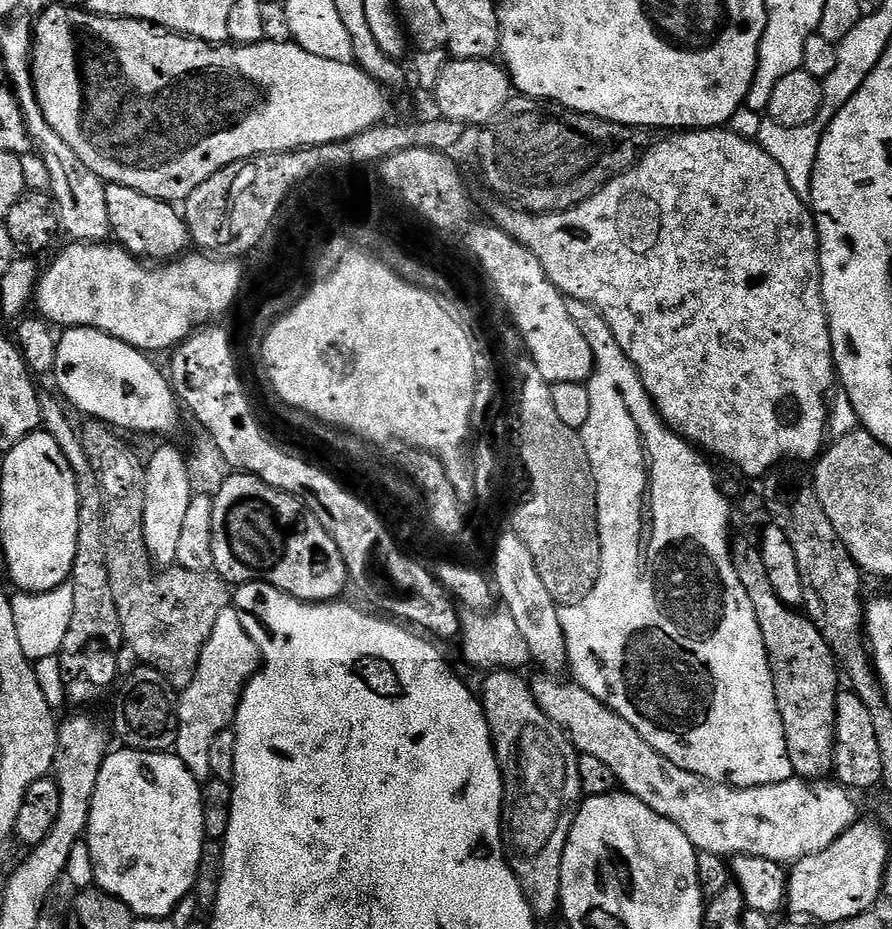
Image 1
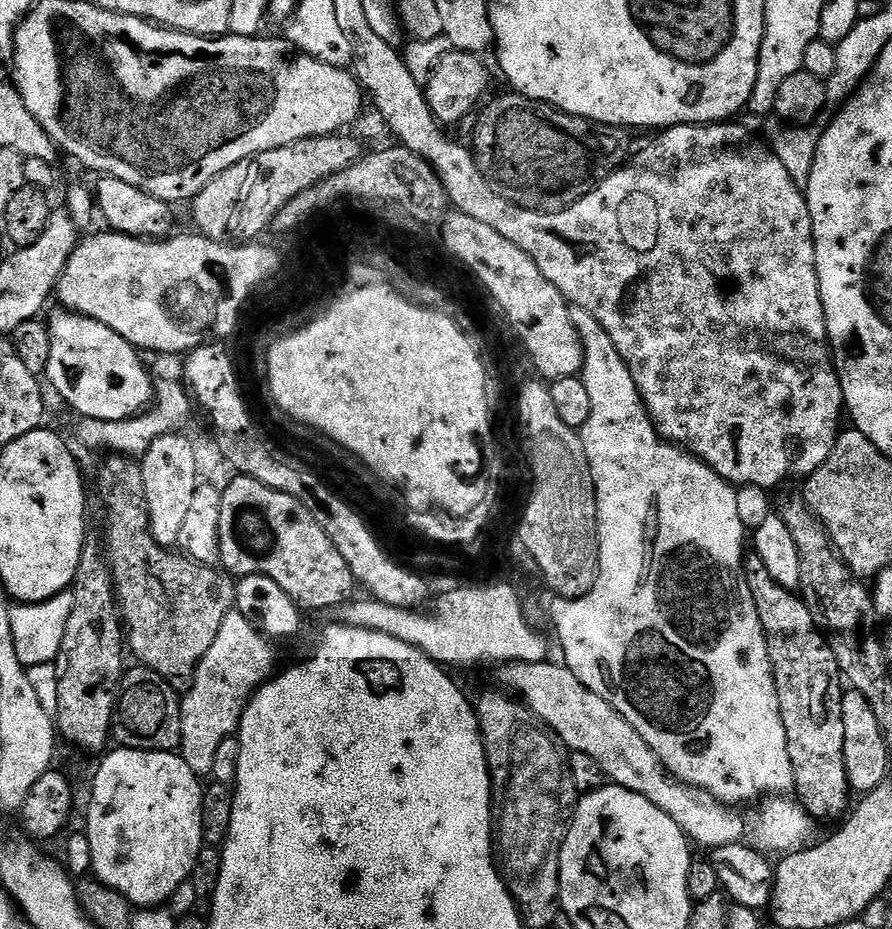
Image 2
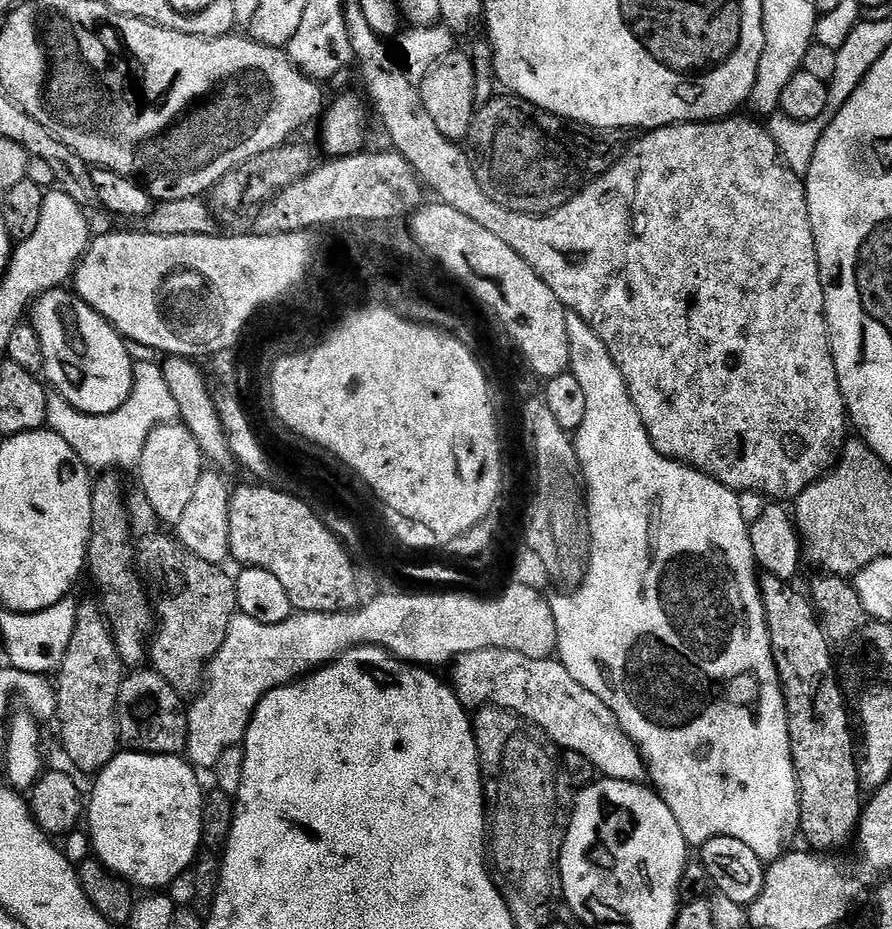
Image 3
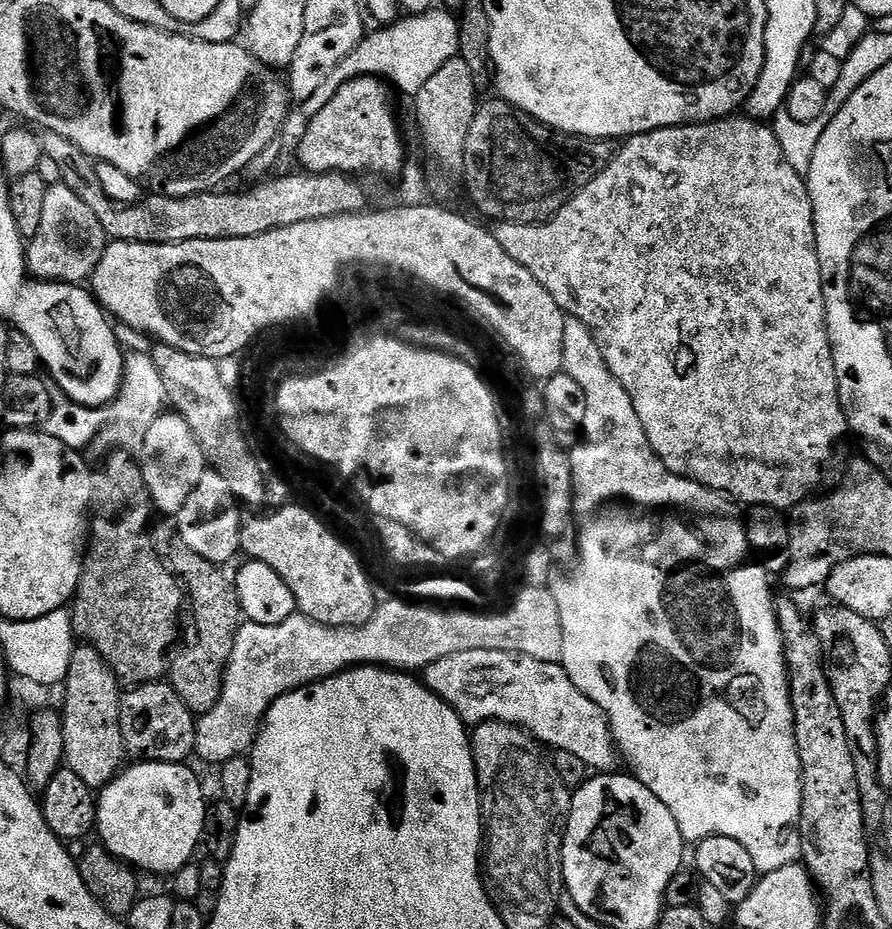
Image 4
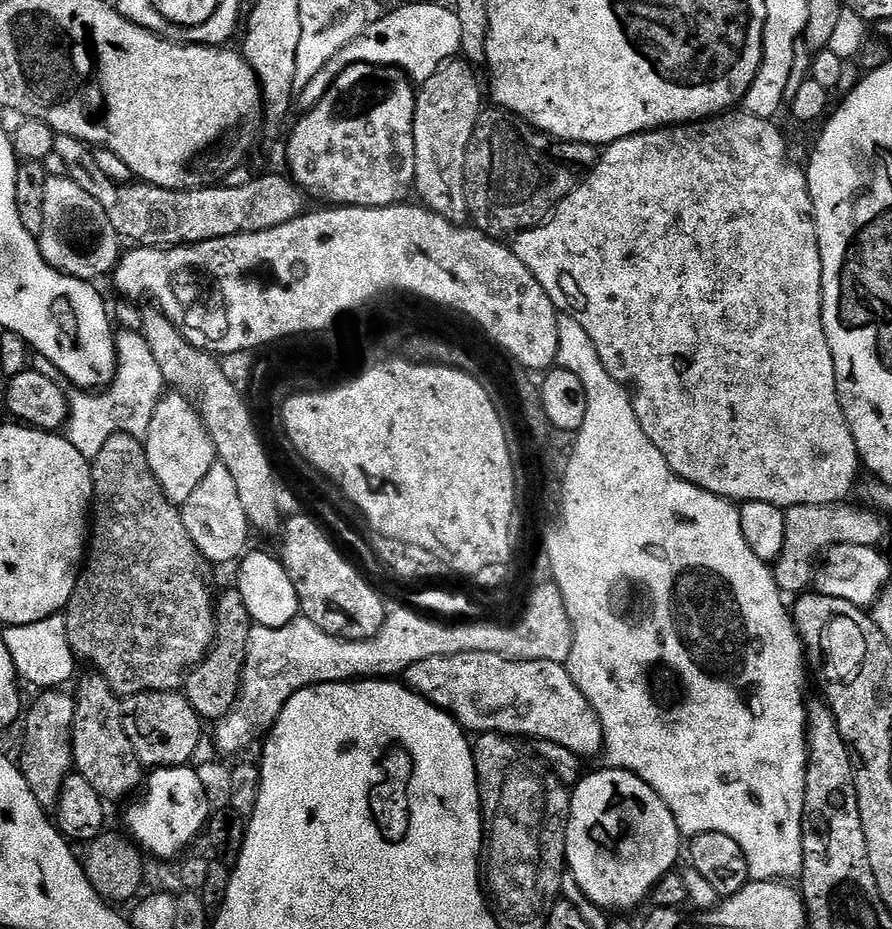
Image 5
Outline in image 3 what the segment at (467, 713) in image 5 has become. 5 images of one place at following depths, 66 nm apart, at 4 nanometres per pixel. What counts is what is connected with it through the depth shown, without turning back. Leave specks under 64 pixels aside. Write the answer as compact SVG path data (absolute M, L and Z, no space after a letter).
M474 650L470 654L462 654L451 665L452 680L450 687L456 693L464 707L469 710L479 710L485 706L495 705L497 708L505 708L511 712L516 712L519 716L526 717L533 726L543 735L549 736L557 748L564 752L583 754L589 762L594 762L597 773L601 777L610 780L621 780L622 782L641 783L646 776L646 765L644 755L632 739L622 730L618 718L614 718L614 710L602 702L602 698L597 698L586 690L579 682L574 682L570 678L570 670L560 663L559 659L549 658L539 660L530 658L526 654L518 654L514 650Z

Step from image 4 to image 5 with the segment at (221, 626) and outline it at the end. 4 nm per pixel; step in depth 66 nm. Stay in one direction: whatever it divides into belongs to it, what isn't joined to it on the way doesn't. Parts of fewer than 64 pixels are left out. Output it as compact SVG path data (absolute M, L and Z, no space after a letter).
M232 586L229 592L219 593L218 599L214 604L216 610L216 637L212 643L212 649L204 657L204 661L197 664L187 676L184 677L182 692L193 710L197 712L201 721L215 722L221 720L234 705L236 705L236 696L240 693L240 679L244 669L244 659L246 658L246 646L248 639L254 627L252 621L253 609L244 601L239 587Z

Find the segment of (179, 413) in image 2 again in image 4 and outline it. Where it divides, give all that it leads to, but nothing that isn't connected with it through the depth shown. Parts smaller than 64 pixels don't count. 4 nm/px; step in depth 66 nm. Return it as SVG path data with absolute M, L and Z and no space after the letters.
M129 351L124 357L123 382L115 399L102 407L84 407L69 400L64 404L53 403L44 431L68 448L89 457L102 458L116 449L136 454L144 447L151 423L163 415L167 398L166 386L152 356L147 351Z

